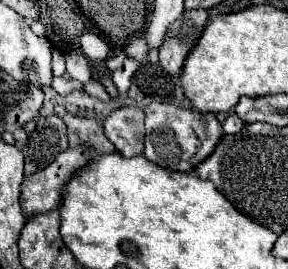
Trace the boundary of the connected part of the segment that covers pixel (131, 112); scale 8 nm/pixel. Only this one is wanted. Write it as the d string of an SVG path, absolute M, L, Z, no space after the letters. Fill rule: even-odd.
M118 107L104 121L104 135L120 155L136 157L144 151L144 111L138 107Z

